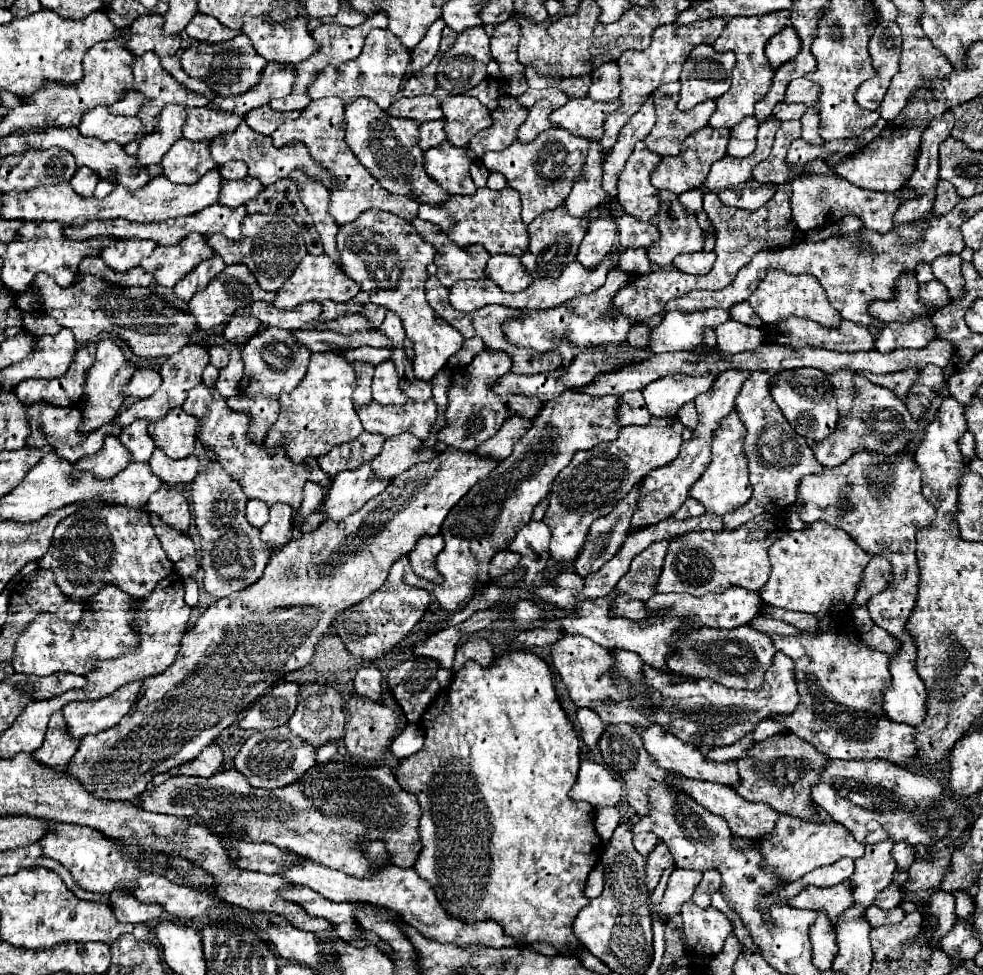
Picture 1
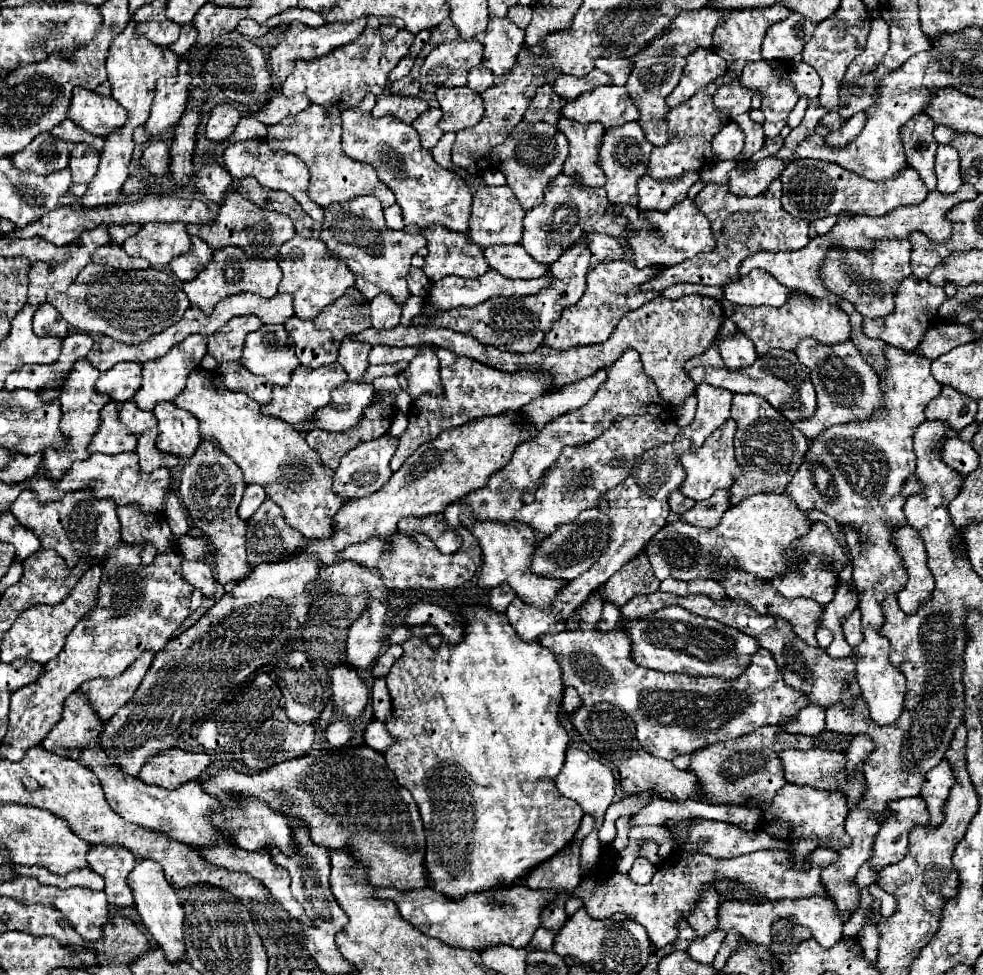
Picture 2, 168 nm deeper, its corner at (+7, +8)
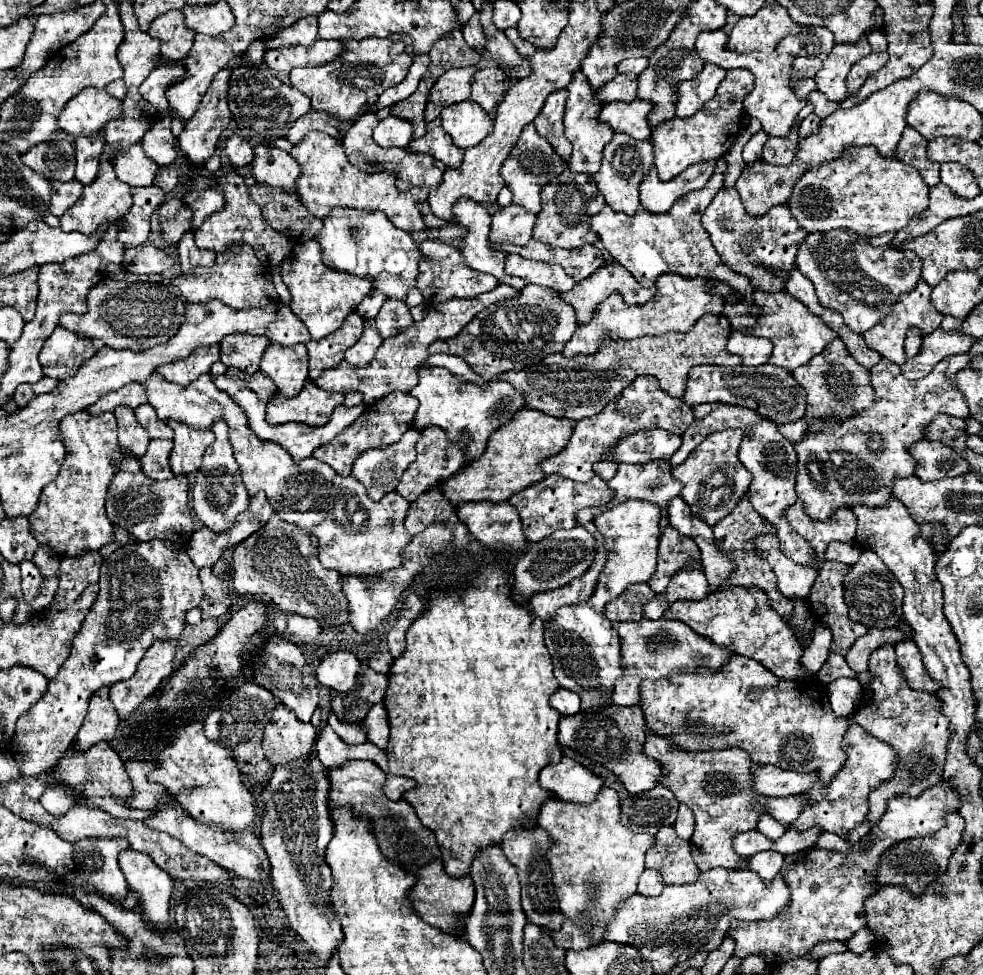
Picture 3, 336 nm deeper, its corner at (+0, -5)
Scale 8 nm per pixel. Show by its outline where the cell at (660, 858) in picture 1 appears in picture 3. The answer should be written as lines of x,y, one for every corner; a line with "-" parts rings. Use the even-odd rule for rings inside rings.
646,869
646,871
640,875
640,881
638,881
638,893
640,893
640,895
656,897
656,895
662,893
662,887
664,887
664,881
662,881
662,877
660,877
656,871

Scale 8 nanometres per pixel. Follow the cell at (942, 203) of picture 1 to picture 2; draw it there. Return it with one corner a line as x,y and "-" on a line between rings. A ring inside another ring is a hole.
939,144
935,156
935,174
937,174
937,190
943,194
953,194
963,184
959,154
953,146

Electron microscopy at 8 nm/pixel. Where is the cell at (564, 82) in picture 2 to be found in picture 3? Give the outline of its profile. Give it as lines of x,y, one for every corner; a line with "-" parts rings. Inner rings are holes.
616,75
610,83
596,91
596,99
600,103
610,101
634,101
636,99
636,75

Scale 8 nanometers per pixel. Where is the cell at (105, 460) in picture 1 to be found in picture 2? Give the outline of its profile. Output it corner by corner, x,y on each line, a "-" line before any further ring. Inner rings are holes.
109,402
101,410
103,422
99,426
99,432
95,434
93,442
89,444
89,452
101,452
101,454
121,454
121,452
133,452
137,446
137,436
131,434
121,422
119,422
119,408
117,402

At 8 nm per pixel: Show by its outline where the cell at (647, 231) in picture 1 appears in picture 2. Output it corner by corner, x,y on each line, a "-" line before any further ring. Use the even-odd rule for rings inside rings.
559,174
561,186
549,186
545,190
543,202
529,210
523,220
523,248
537,260
545,264
553,264
565,250
563,246
571,246
571,242
579,240
583,234
589,232
601,232
607,236
623,238
627,236
627,224
619,214
611,214
609,200
603,188
589,188
583,186
577,178
577,182
567,176

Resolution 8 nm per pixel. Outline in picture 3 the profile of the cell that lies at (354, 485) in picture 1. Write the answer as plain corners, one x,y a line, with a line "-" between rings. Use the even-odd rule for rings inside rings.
418,429
406,431
394,447
370,449
362,453
352,467
352,477
358,479
372,501
380,501
386,493
396,491
396,485
406,467
416,459

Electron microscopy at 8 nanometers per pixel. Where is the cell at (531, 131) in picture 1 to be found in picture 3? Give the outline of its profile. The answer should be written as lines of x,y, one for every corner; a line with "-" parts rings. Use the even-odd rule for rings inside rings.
566,89
550,93
550,97
546,99
542,111
534,119
536,131
552,143
552,147
556,149
556,153
564,161
568,161
568,157
572,153
572,143
564,137
564,127
562,127
562,115
564,115
566,97
568,97

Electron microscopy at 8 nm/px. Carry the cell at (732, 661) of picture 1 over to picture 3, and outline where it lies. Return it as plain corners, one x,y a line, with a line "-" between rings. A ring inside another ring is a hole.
640,619
640,621
626,621
626,623
612,623
622,641
622,677
614,685
612,703
614,705
636,705
638,703
638,687
644,679
656,681
666,679
676,671
720,671
734,651
726,651
726,647
712,645
702,635
694,635
690,627
682,621
670,619

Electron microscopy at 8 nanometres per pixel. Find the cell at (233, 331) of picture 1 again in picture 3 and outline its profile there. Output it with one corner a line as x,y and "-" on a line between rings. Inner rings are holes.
232,333
226,335
226,339
220,343
220,361
228,367
238,367
246,375
254,375
268,345
270,339
264,335

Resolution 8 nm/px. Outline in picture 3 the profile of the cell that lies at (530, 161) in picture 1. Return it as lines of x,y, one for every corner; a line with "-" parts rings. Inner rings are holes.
528,125
524,127
518,143
514,145
510,157
504,161
500,173
506,181
506,187
512,191
512,201
516,205
522,205
526,211
538,215
538,211
542,209
540,207
540,193
542,193
542,187
546,187
546,183
550,183
556,175
560,175
568,165
564,163
564,159
554,151
554,147
550,147
550,143
538,135
538,131

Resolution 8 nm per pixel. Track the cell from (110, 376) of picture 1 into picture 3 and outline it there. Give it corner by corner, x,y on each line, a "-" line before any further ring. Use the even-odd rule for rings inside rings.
86,409
70,413
60,423
60,435
66,447
66,459
58,479
42,489
38,507
28,515
30,533
58,557
78,557
86,551
100,551
114,541
114,529
104,509
104,497
124,455
118,445
116,419
112,413
102,413
98,417
90,415

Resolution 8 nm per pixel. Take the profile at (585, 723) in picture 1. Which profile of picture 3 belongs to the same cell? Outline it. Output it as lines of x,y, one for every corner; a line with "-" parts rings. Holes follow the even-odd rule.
558,689
552,697
550,697
550,705
560,713
560,715
574,715
580,711
580,697
574,691
566,691
566,689

